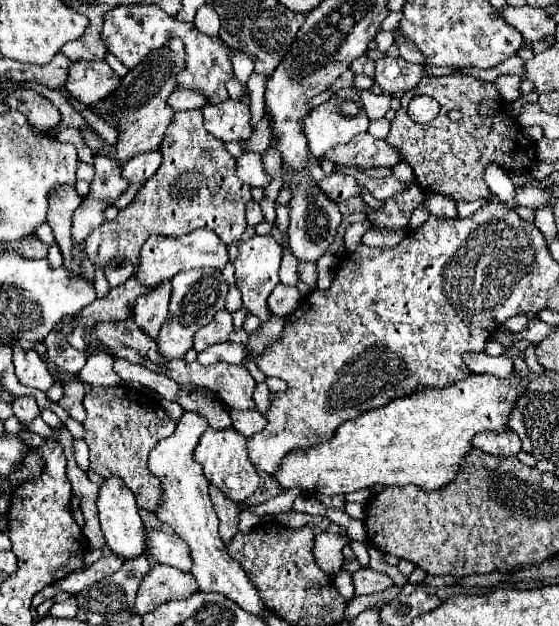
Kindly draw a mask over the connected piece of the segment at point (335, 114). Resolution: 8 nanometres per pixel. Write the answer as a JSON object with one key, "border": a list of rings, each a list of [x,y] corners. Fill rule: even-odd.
{"border":[[[343,87],[341,93],[335,93],[329,101],[315,107],[303,121],[303,133],[307,137],[309,153],[313,157],[321,157],[325,151],[333,149],[339,143],[349,143],[351,137],[367,131],[367,127],[369,127],[369,117],[353,87]]]}

